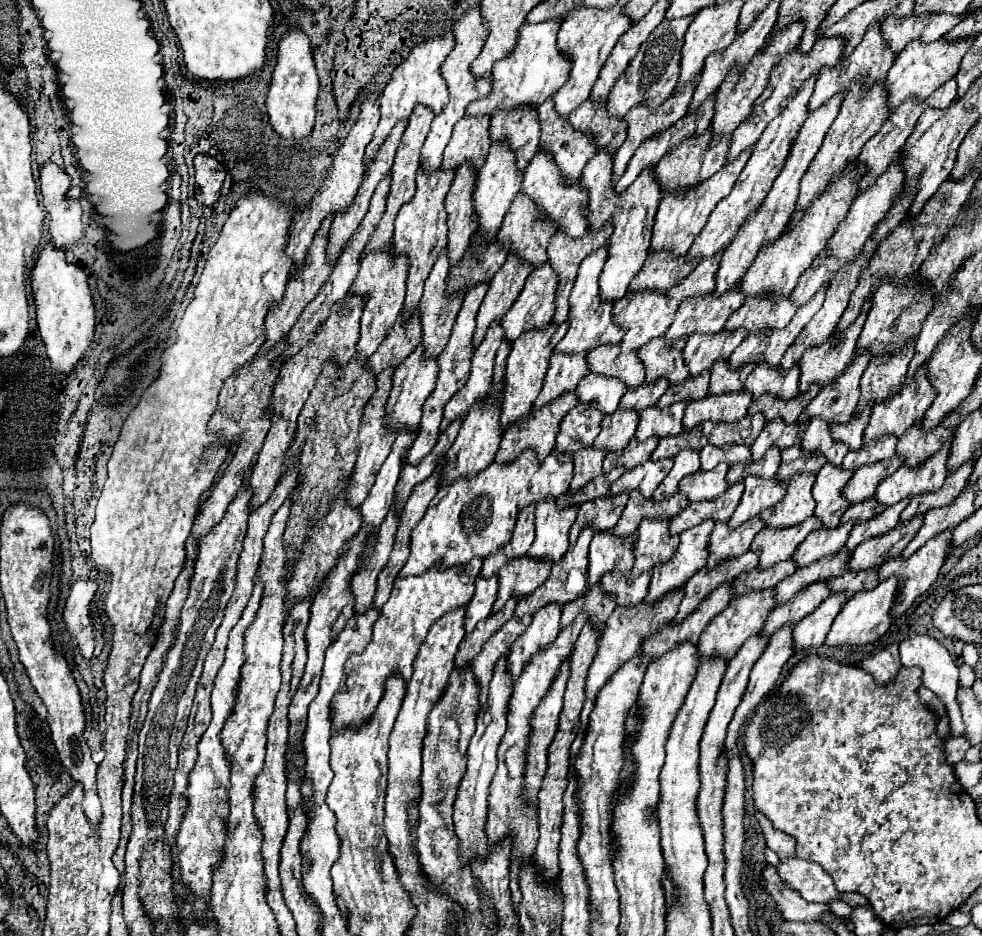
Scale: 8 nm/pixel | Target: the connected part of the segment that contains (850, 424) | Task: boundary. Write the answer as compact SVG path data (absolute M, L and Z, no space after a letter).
M868 404L862 412L854 412L846 424L836 424L836 422L830 424L832 438L846 442L850 450L858 450L862 446L862 432L870 420L870 408L872 404Z

